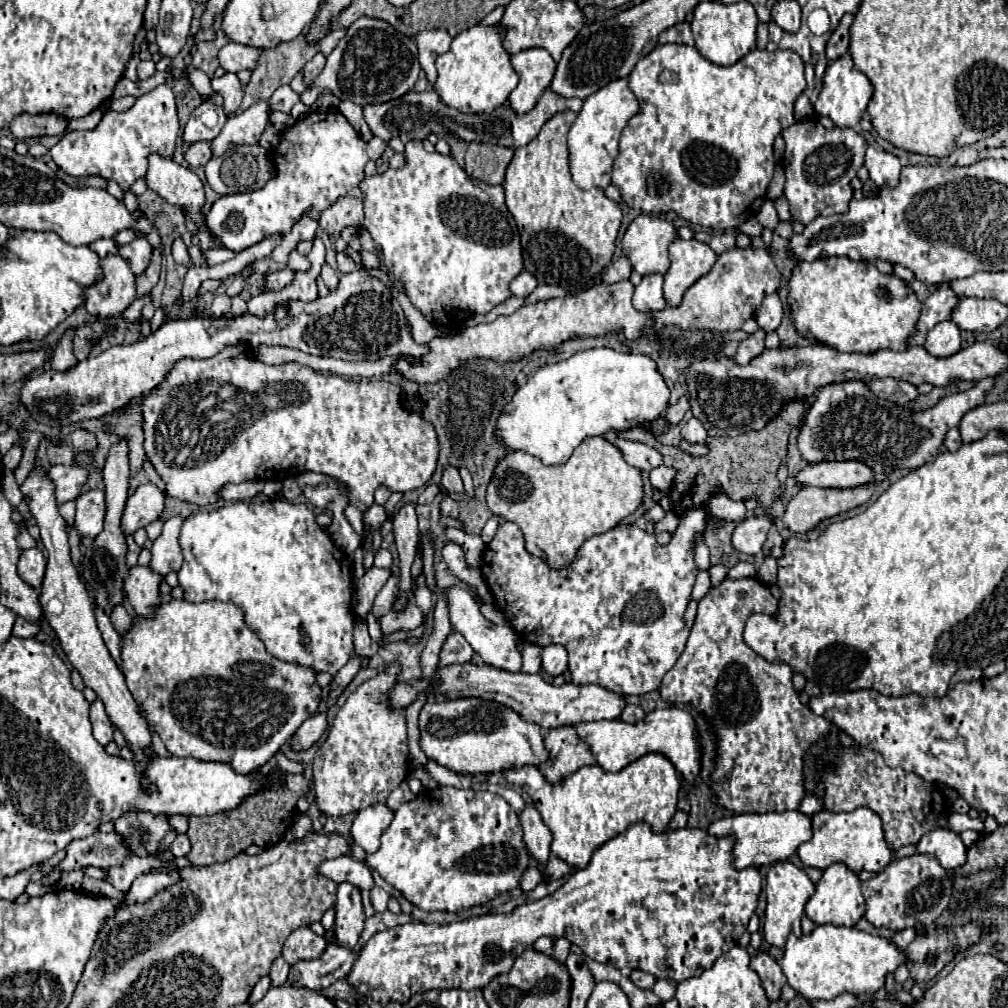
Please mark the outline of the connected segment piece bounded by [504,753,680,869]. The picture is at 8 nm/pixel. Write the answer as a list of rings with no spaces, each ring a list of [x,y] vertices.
[[[648,753],[618,773],[606,773],[598,765],[582,767],[558,785],[550,785],[536,767],[510,767],[504,777],[520,785],[534,801],[544,823],[552,831],[552,855],[560,857],[574,869],[588,865],[592,853],[626,831],[632,823],[646,821],[654,833],[664,833],[676,813],[680,777],[672,761],[660,753]]]

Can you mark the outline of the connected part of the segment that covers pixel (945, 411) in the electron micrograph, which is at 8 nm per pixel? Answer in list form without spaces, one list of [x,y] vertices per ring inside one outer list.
[[[982,379],[972,389],[944,397],[936,407],[914,413],[886,399],[878,399],[862,381],[830,383],[816,393],[806,423],[798,433],[798,449],[808,463],[822,459],[862,459],[874,471],[876,479],[882,479],[894,469],[916,469],[936,459],[946,433],[958,427],[970,409],[984,403],[984,391],[992,385],[994,379]]]

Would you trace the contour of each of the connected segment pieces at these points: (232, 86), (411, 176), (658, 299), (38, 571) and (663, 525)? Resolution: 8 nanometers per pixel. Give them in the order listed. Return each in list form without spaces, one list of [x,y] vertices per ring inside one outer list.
[[[226,73],[222,77],[212,79],[212,89],[224,97],[224,113],[234,115],[242,101],[242,85],[234,73]]]
[[[408,141],[406,143],[406,151],[404,151],[404,157],[406,157],[406,165],[402,169],[386,169],[384,173],[376,173],[372,177],[366,177],[362,183],[360,183],[360,191],[364,193],[364,207],[366,207],[366,217],[364,217],[364,227],[370,231],[374,243],[380,247],[378,251],[378,259],[390,269],[390,273],[394,275],[396,281],[402,281],[404,285],[404,293],[408,295],[410,303],[428,319],[432,321],[434,325],[438,327],[454,327],[458,323],[462,323],[464,319],[468,319],[470,315],[484,315],[488,313],[492,307],[496,307],[498,303],[506,301],[510,297],[510,291],[508,291],[508,285],[510,281],[522,271],[522,247],[520,247],[520,235],[518,235],[518,227],[516,227],[516,221],[512,219],[510,211],[506,209],[506,203],[504,203],[504,189],[502,185],[488,185],[480,179],[474,179],[474,177],[468,177],[468,173],[454,161],[454,157],[448,157],[448,155],[440,155],[440,153],[428,153],[424,147],[422,147],[422,141]]]
[[[654,273],[648,277],[642,277],[642,283],[636,287],[634,297],[632,297],[632,305],[636,307],[636,311],[662,311],[666,309],[666,299],[662,295],[662,283],[664,277]]]
[[[38,547],[24,549],[20,555],[20,561],[18,561],[18,575],[34,589],[40,589],[44,571],[46,571],[46,559],[44,559],[42,551]]]
[[[668,511],[666,517],[654,525],[654,533],[662,533],[662,531],[670,531],[670,533],[672,533],[672,531],[678,527],[678,521],[680,521],[680,519],[676,517],[676,513]]]

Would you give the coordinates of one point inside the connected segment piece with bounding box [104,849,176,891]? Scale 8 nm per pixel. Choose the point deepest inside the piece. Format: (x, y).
(121, 877)

